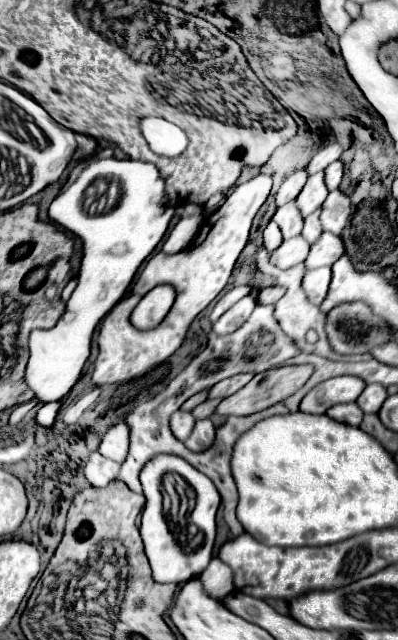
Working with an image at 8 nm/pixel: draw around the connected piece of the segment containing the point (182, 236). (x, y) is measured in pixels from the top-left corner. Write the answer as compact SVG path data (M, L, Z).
M202 207L200 213L196 213L192 217L182 217L176 223L176 227L170 231L170 235L168 235L162 251L164 253L180 253L186 247L190 247L192 241L194 241L194 237L196 237L196 233L200 231L202 219L204 219L204 207Z

